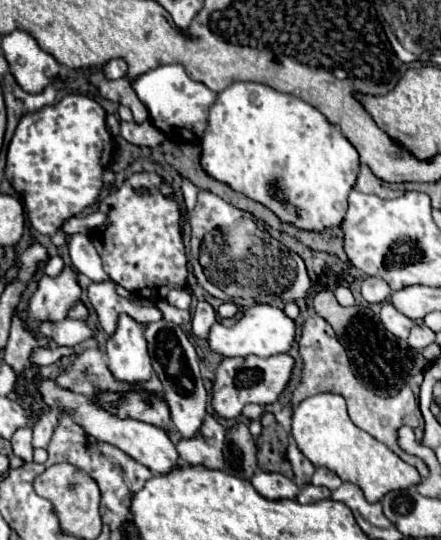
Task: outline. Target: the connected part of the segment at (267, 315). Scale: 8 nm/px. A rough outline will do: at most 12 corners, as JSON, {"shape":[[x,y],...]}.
{"shape":[[253,305],[233,327],[215,323],[209,349],[221,357],[287,353],[295,323]]}

